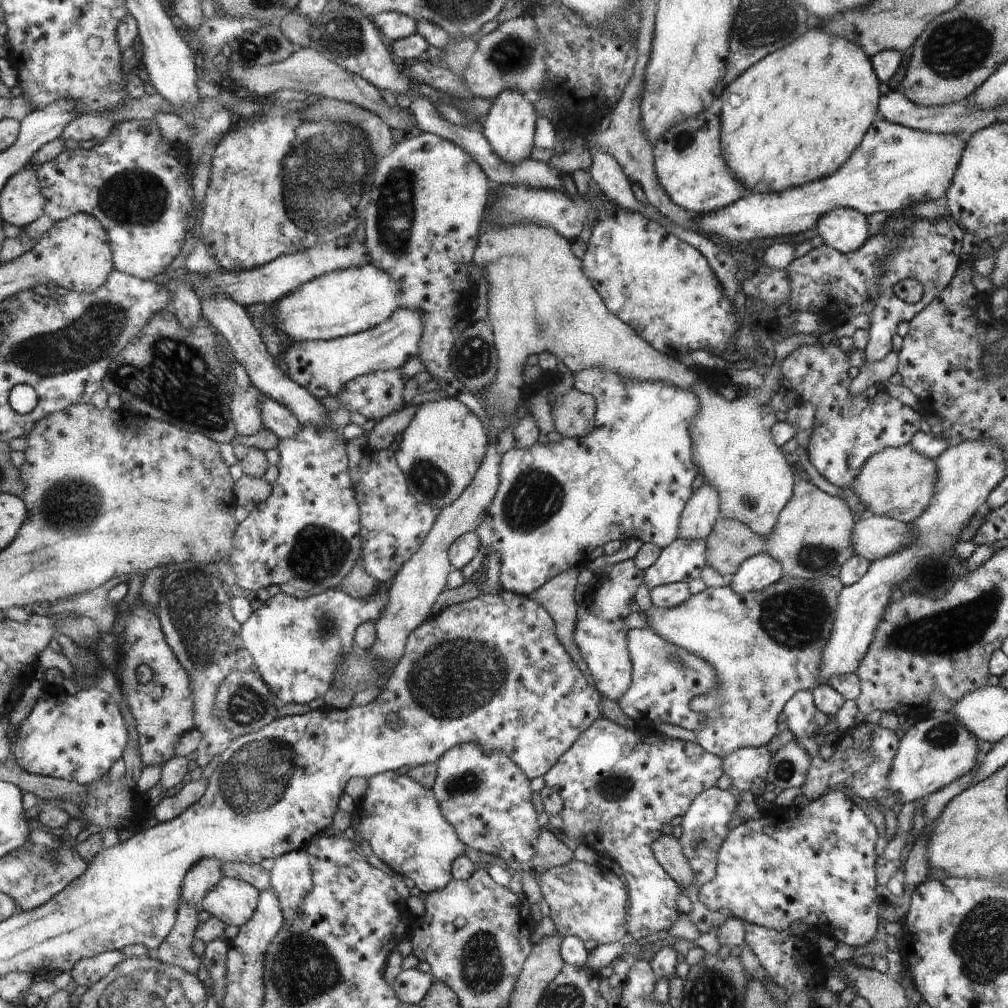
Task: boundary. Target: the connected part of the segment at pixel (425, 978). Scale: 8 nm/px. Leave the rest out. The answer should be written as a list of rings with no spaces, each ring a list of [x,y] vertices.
[[[418,968],[402,970],[394,980],[394,993],[405,1004],[420,1005],[434,982],[431,973],[425,974]]]

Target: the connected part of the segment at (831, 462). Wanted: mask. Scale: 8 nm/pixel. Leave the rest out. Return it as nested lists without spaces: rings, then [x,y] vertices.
[[[817,342],[813,346],[804,344],[779,362],[784,382],[788,380],[789,388],[798,395],[797,403],[810,403],[816,408],[812,434],[805,445],[807,459],[813,467],[816,467],[820,475],[840,489],[846,489],[854,484],[864,464],[876,452],[886,447],[897,448],[910,444],[920,426],[920,416],[912,408],[890,397],[880,386],[868,392],[862,392],[860,396],[852,396],[848,388],[851,376],[851,372],[848,372],[850,362],[851,358],[848,358],[848,354],[842,352],[838,346],[834,346],[834,342],[831,344]]]

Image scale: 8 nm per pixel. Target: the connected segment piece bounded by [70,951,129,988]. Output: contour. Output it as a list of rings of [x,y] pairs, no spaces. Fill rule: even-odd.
[[[109,951],[95,958],[83,959],[70,974],[78,985],[90,988],[109,976],[110,972],[126,960],[129,960],[126,952]]]

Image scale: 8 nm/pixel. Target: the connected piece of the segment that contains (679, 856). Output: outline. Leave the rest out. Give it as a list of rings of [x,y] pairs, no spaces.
[[[672,835],[662,836],[652,847],[661,868],[673,878],[682,890],[689,888],[695,878],[694,872],[686,858],[679,840]]]

